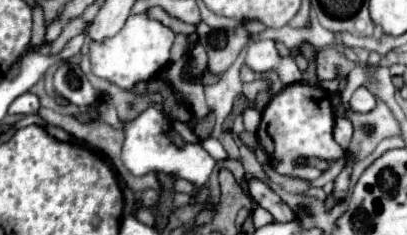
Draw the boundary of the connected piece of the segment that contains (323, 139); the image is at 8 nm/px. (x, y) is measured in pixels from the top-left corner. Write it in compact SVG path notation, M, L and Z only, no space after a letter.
M293 83L287 85L281 93L273 97L273 101L267 103L261 115L257 137L263 143L265 151L269 153L271 165L277 173L305 181L315 181L321 175L321 171L311 165L299 165L297 159L307 159L307 157L317 157L327 161L341 159L345 155L345 149L339 147L337 141L333 139L333 125L335 119L331 111L329 93L325 93L321 87Z

